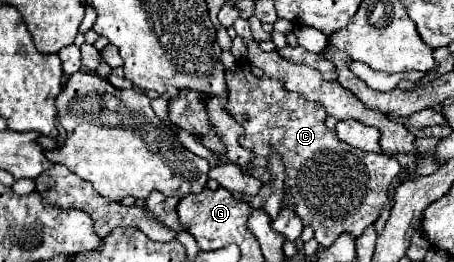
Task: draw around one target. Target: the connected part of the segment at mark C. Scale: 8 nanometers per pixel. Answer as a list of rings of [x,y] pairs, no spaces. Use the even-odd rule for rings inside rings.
[[[237,60],[235,70],[227,70],[227,90],[229,96],[225,110],[245,128],[245,134],[241,136],[241,146],[253,152],[253,168],[247,172],[263,182],[265,174],[269,174],[269,156],[277,152],[285,166],[283,206],[291,208],[305,226],[313,228],[315,238],[321,246],[331,246],[343,232],[349,232],[353,238],[359,238],[363,230],[379,218],[381,208],[387,200],[387,186],[401,172],[401,166],[395,156],[369,154],[349,146],[347,142],[341,142],[335,130],[325,126],[327,112],[319,102],[309,102],[301,94],[289,92],[281,80],[267,76],[257,78],[255,74],[251,74],[251,66],[247,64],[247,60]]]

